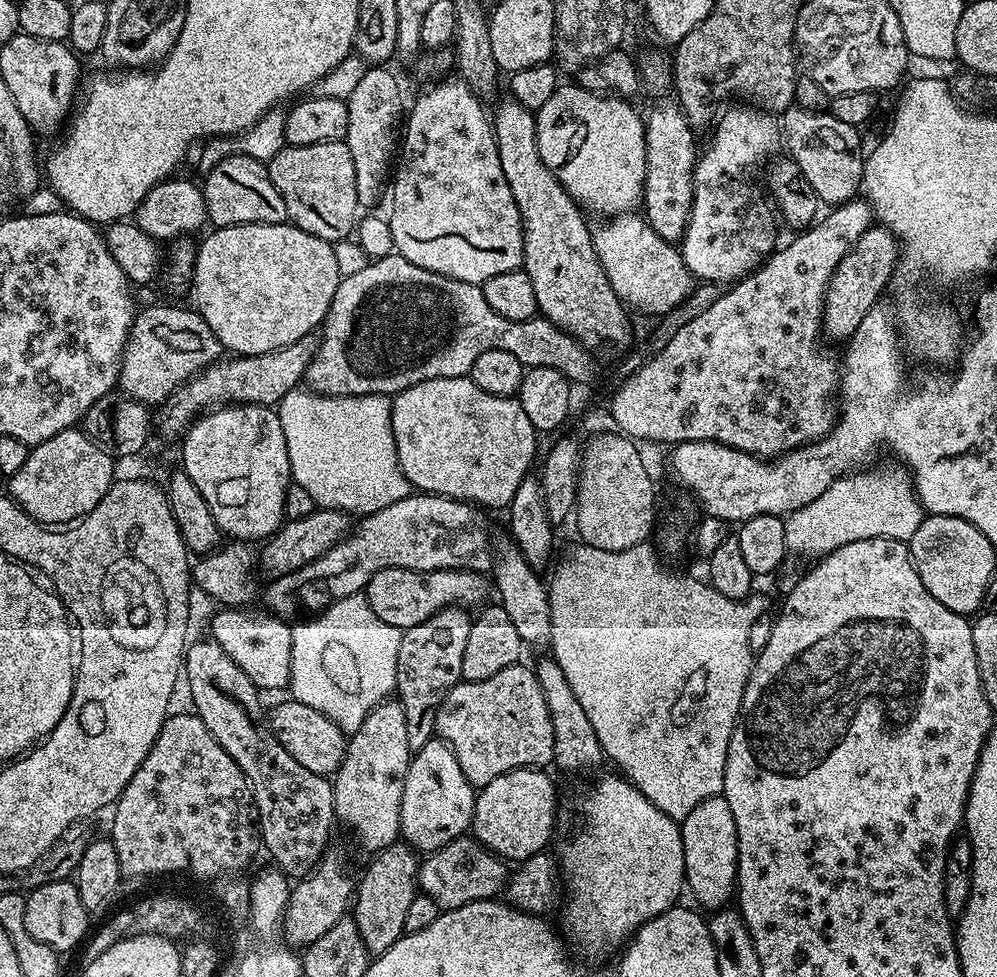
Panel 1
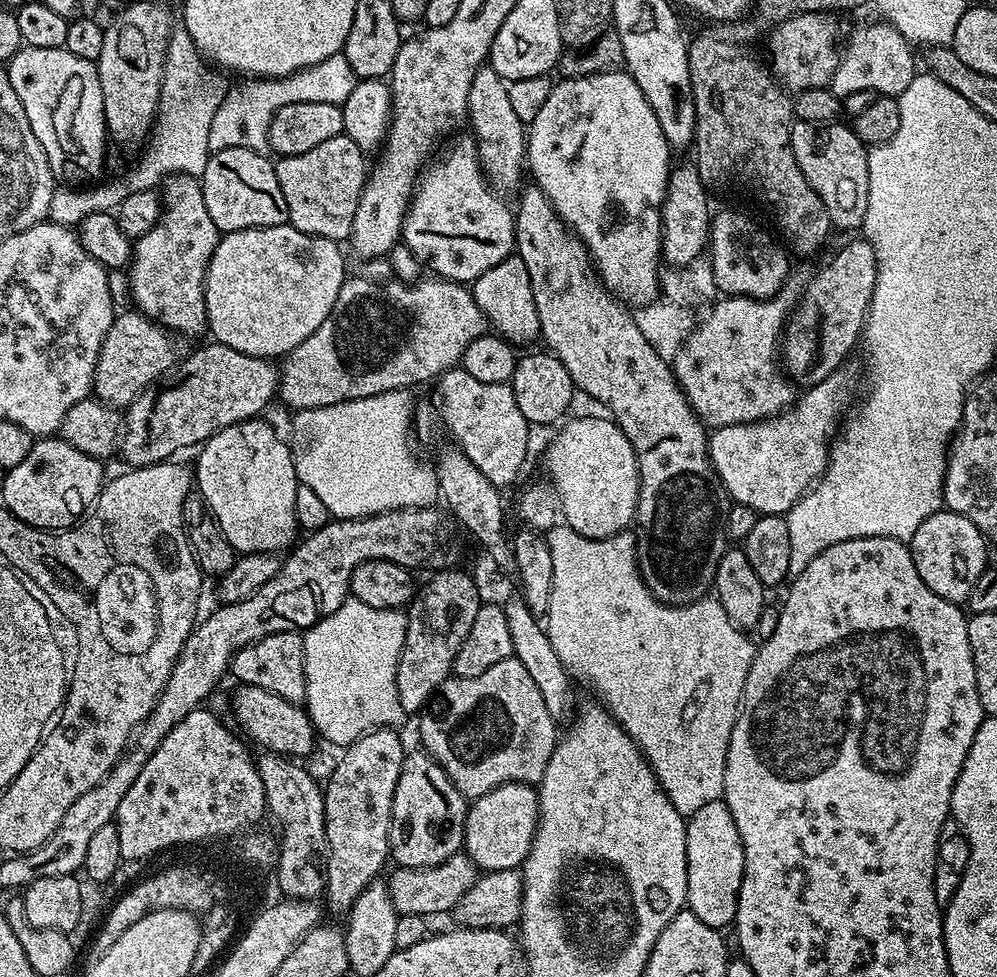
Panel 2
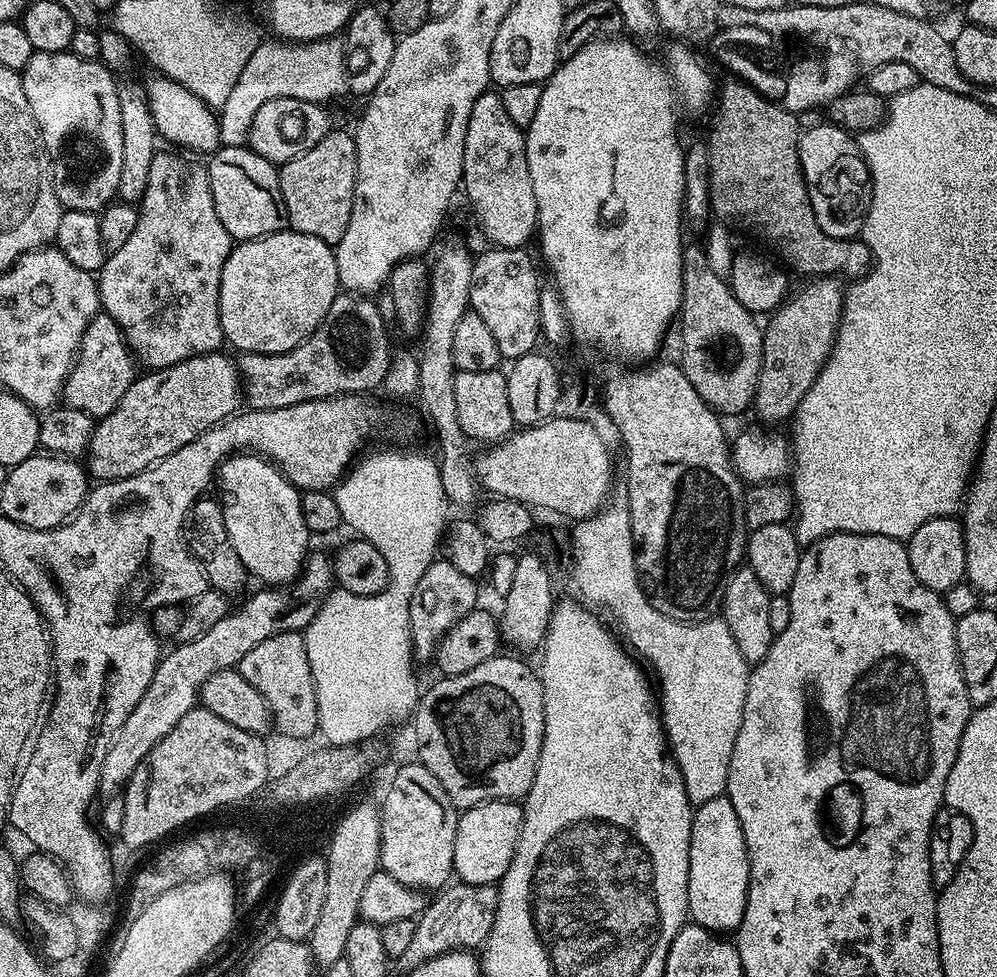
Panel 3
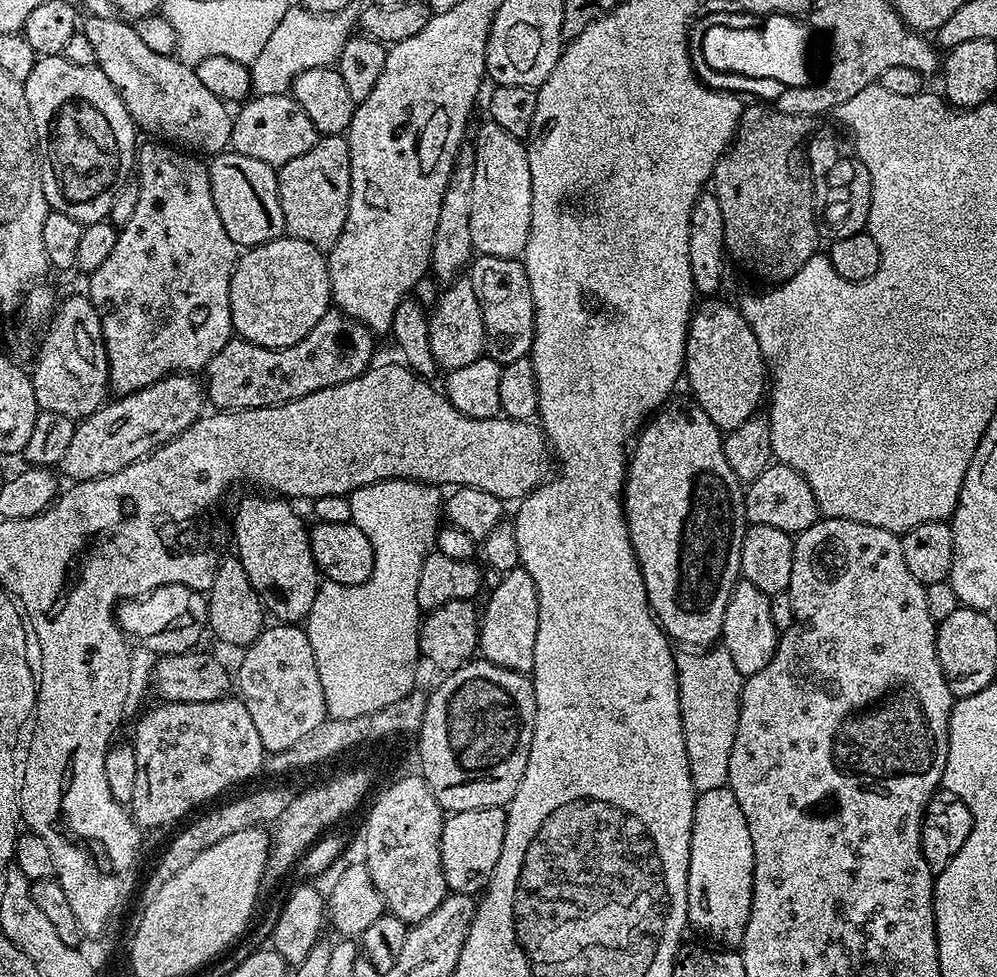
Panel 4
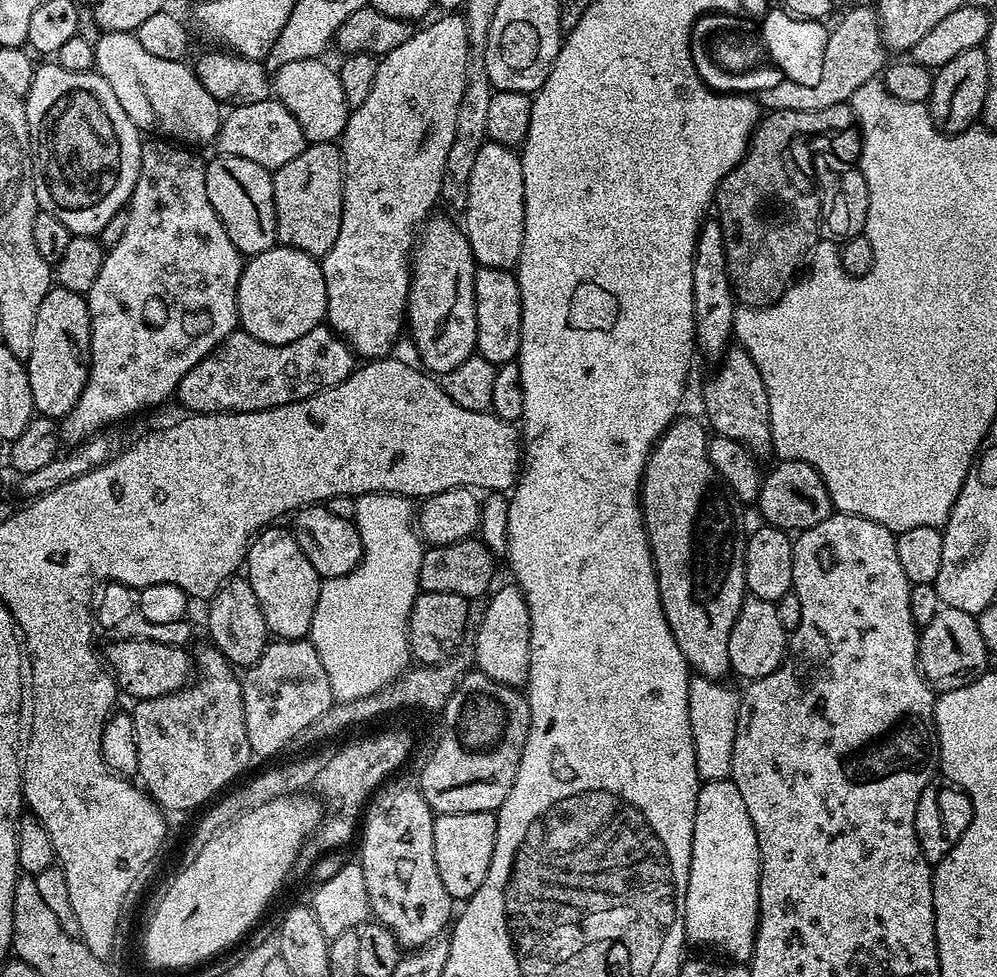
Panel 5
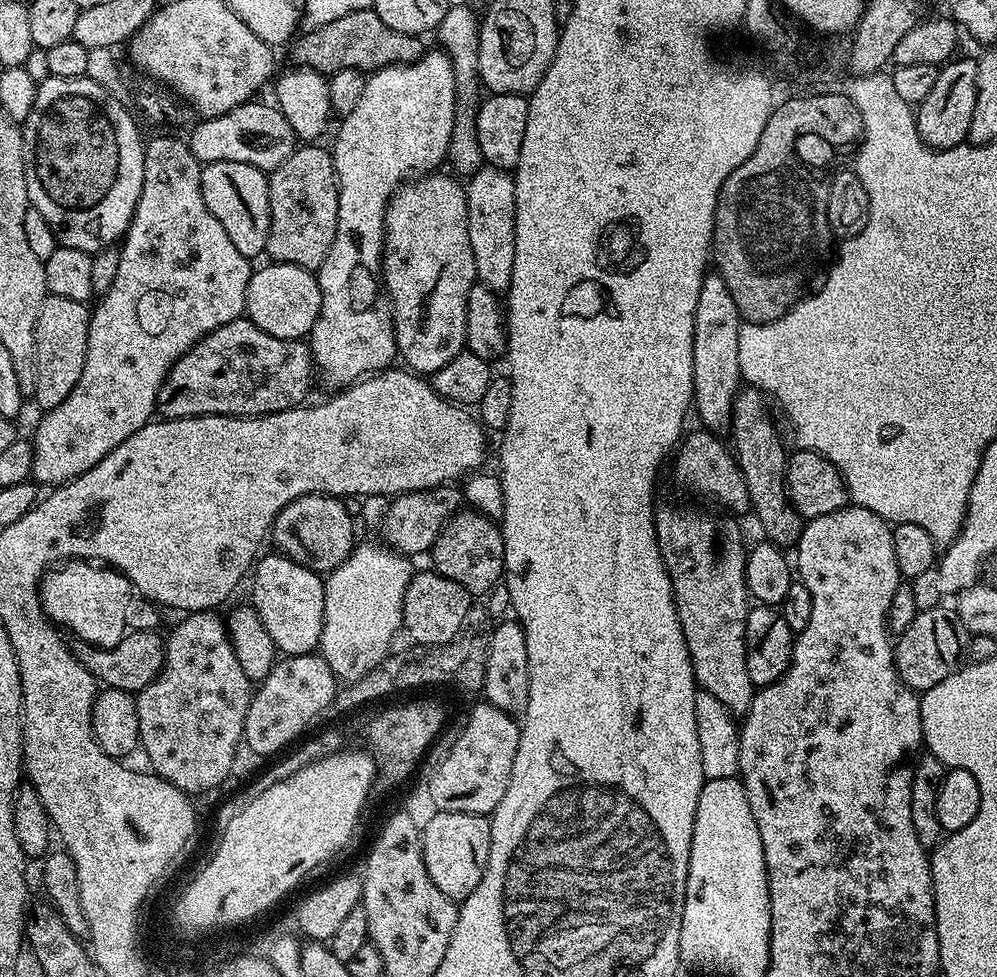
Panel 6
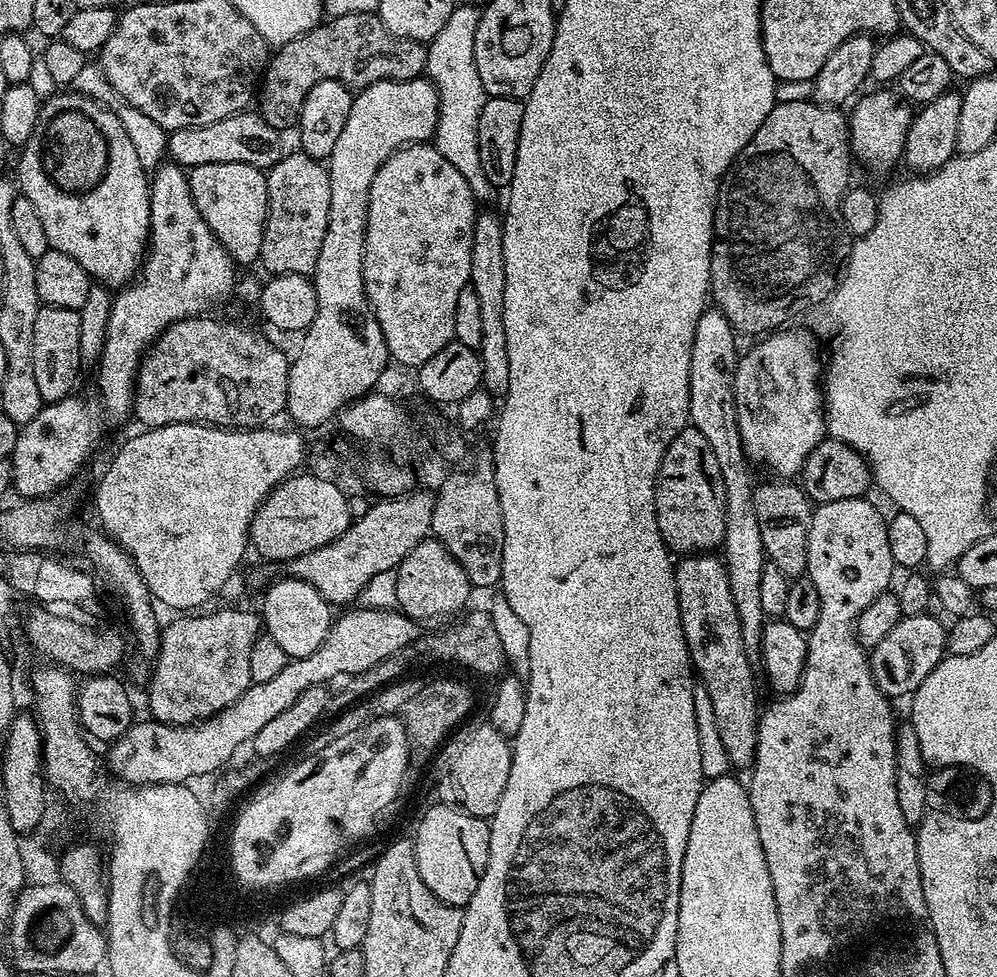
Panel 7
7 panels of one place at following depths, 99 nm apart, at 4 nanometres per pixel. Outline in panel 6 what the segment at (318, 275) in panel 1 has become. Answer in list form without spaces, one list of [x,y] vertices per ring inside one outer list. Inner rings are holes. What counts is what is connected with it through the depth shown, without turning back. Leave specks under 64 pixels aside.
[[[275,262],[265,265],[265,268],[257,267],[253,271],[248,283],[244,307],[247,319],[258,326],[258,330],[274,334],[274,338],[304,340],[311,333],[322,306],[319,279],[302,266]]]

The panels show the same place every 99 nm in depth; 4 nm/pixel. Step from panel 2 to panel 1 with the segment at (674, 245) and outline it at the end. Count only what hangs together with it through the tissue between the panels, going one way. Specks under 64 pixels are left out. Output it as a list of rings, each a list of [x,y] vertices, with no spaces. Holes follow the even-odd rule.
[[[672,98],[658,101],[649,110],[648,116],[646,112],[643,122],[646,174],[642,215],[654,230],[654,234],[658,234],[658,238],[676,242],[684,235],[684,227],[688,225],[692,209],[692,171],[698,155],[698,144],[696,148],[696,140],[692,137],[694,129],[683,108]]]

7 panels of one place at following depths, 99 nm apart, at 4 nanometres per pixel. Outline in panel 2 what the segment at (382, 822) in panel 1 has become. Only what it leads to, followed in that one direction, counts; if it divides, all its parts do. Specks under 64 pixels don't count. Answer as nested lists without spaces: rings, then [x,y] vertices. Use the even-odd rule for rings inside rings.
[[[376,728],[347,745],[341,751],[344,753],[341,754],[328,784],[326,780],[323,785],[324,821],[328,843],[324,896],[332,912],[341,912],[341,914],[351,912],[358,894],[362,894],[368,883],[381,875],[384,863],[389,863],[388,835],[394,806],[394,786],[398,786],[398,774],[402,774],[402,762],[406,755],[406,747],[404,748],[398,733],[399,731],[390,728]]]

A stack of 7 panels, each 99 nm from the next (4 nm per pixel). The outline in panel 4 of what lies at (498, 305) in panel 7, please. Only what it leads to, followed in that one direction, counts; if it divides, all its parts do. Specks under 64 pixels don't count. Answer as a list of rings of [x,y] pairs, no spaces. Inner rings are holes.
[[[485,122],[474,137],[476,165],[474,194],[470,194],[470,242],[481,256],[494,258],[523,257],[530,238],[532,183],[525,141],[511,136],[502,126]]]

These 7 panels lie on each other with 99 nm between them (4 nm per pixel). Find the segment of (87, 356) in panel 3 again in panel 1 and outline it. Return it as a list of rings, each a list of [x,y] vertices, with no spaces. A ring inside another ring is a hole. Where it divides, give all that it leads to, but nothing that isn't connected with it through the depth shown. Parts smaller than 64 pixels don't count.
[[[152,304],[133,315],[124,355],[120,357],[118,388],[123,395],[140,404],[159,406],[191,376],[221,359],[222,349],[214,330],[206,326],[199,312],[188,308]]]

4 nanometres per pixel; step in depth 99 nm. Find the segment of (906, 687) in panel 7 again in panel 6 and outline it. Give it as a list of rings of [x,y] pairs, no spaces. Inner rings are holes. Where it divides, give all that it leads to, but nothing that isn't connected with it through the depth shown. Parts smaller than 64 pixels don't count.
[[[947,607],[919,609],[914,622],[910,622],[910,626],[906,626],[906,630],[899,633],[895,641],[894,655],[900,681],[917,694],[930,690],[930,686],[938,686],[942,678],[954,674],[961,667],[960,655],[965,655],[966,640],[963,640],[965,637],[953,609]]]

